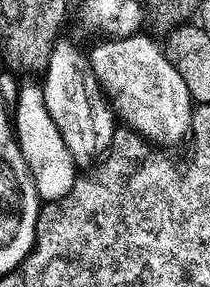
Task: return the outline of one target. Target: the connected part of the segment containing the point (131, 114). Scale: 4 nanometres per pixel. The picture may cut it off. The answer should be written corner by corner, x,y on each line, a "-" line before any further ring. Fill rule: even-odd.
146,32
126,38
110,36
102,41
106,42
89,47
88,57
99,82
108,80
108,84
118,90
112,99
117,117
128,116
125,125
155,144
170,148
173,142
180,141
186,129
192,126
192,99
188,84
180,80
180,72
176,72
169,53
165,49
162,51

